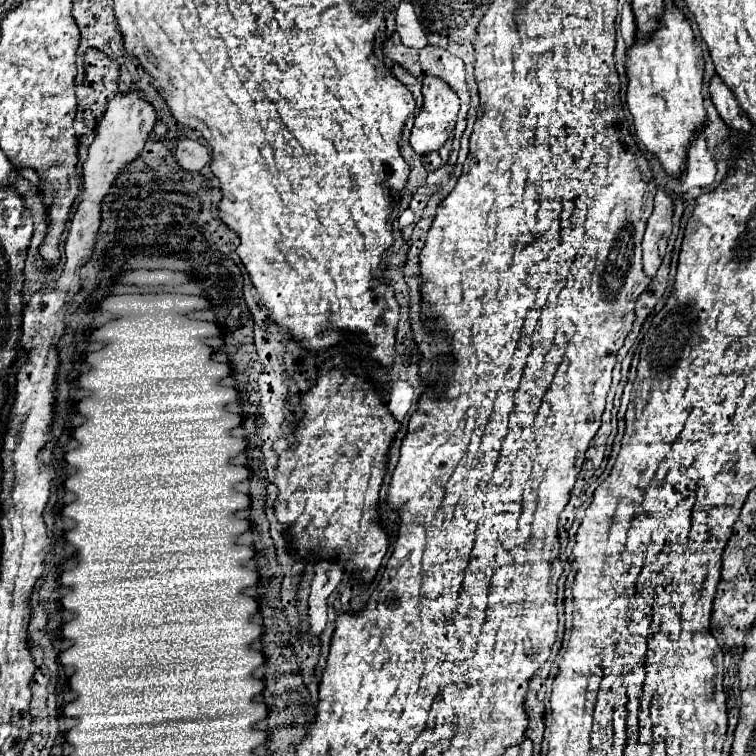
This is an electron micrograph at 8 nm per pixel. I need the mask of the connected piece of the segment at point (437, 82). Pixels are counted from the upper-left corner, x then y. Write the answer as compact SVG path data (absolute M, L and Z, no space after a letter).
M424 77L422 83L424 105L414 119L410 131L410 147L418 155L438 151L450 137L460 111L460 99L438 77Z

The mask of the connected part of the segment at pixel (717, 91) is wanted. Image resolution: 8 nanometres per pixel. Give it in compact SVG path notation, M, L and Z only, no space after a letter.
M714 75L710 79L710 97L720 113L720 117L726 121L726 125L730 129L740 129L740 131L750 131L752 123L748 119L748 115L744 113L744 109L738 105L734 93L724 85L724 81Z

